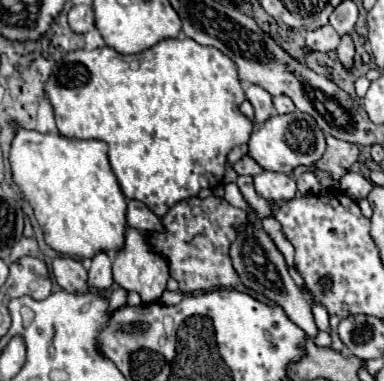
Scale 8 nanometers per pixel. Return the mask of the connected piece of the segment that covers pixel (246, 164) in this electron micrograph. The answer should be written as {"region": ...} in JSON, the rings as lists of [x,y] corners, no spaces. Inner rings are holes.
{"region":[[[245,155],[241,160],[233,165],[234,170],[238,175],[255,176],[263,172],[263,169],[248,155]]]}

